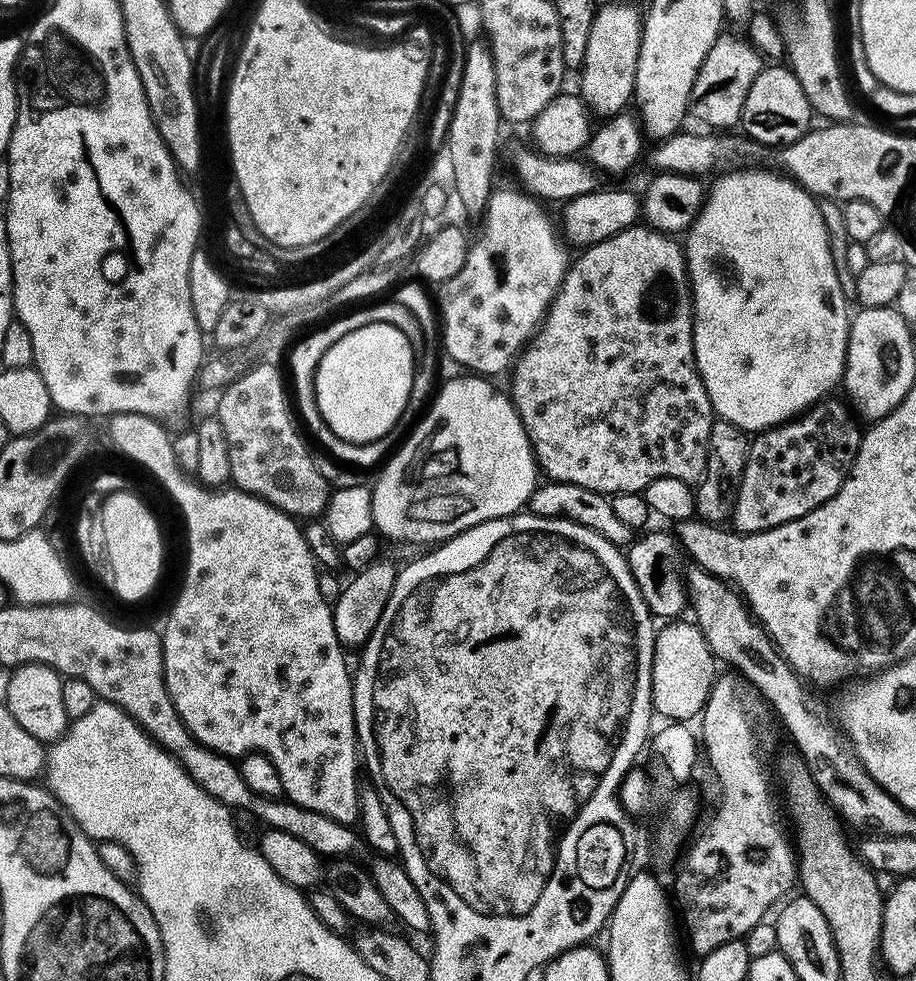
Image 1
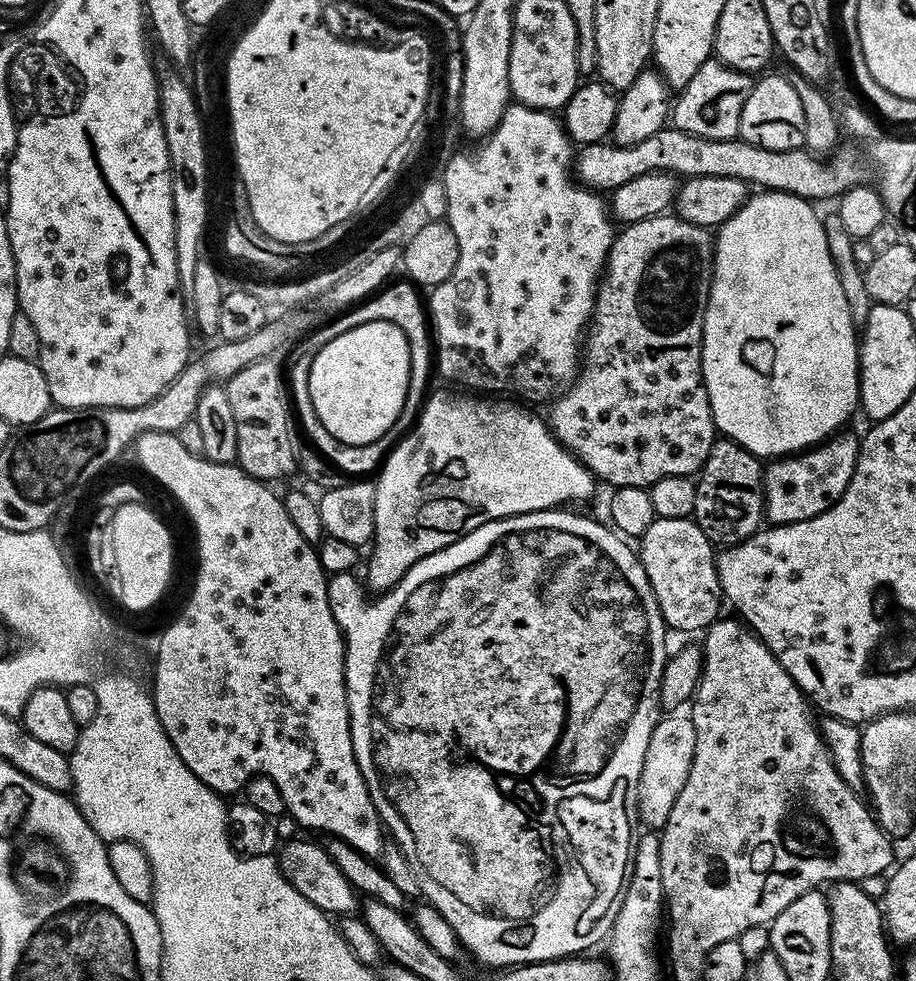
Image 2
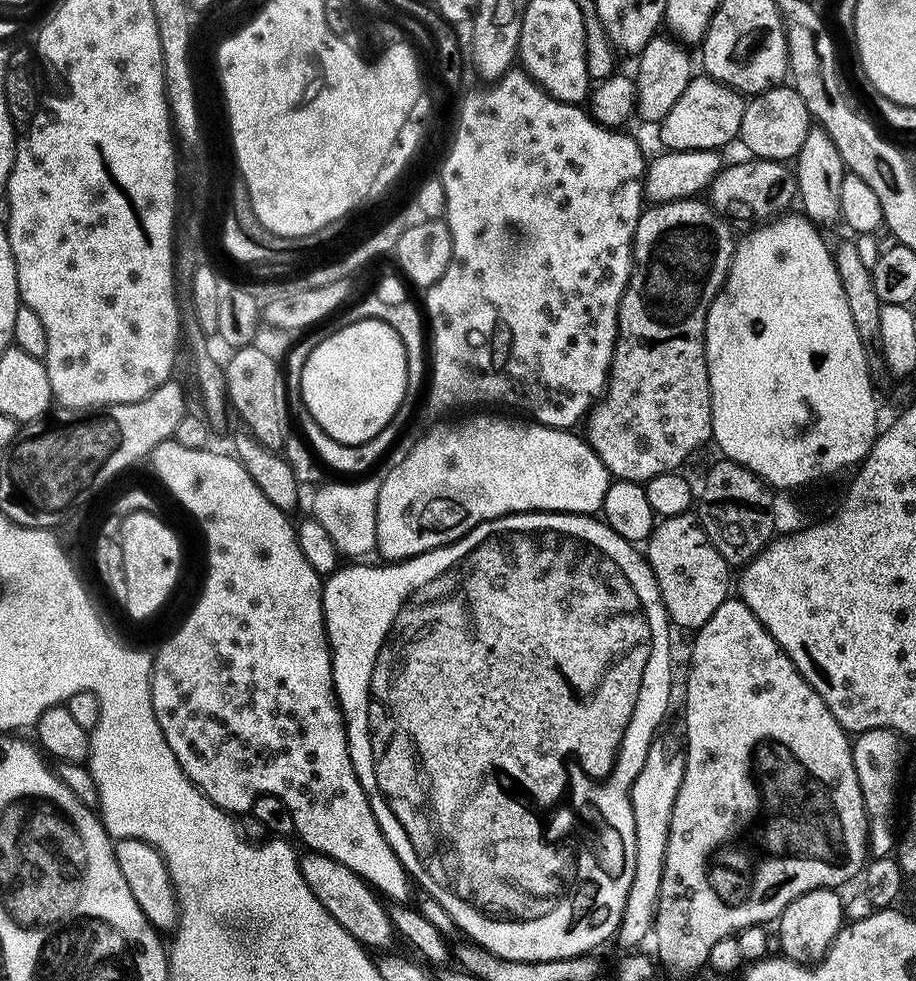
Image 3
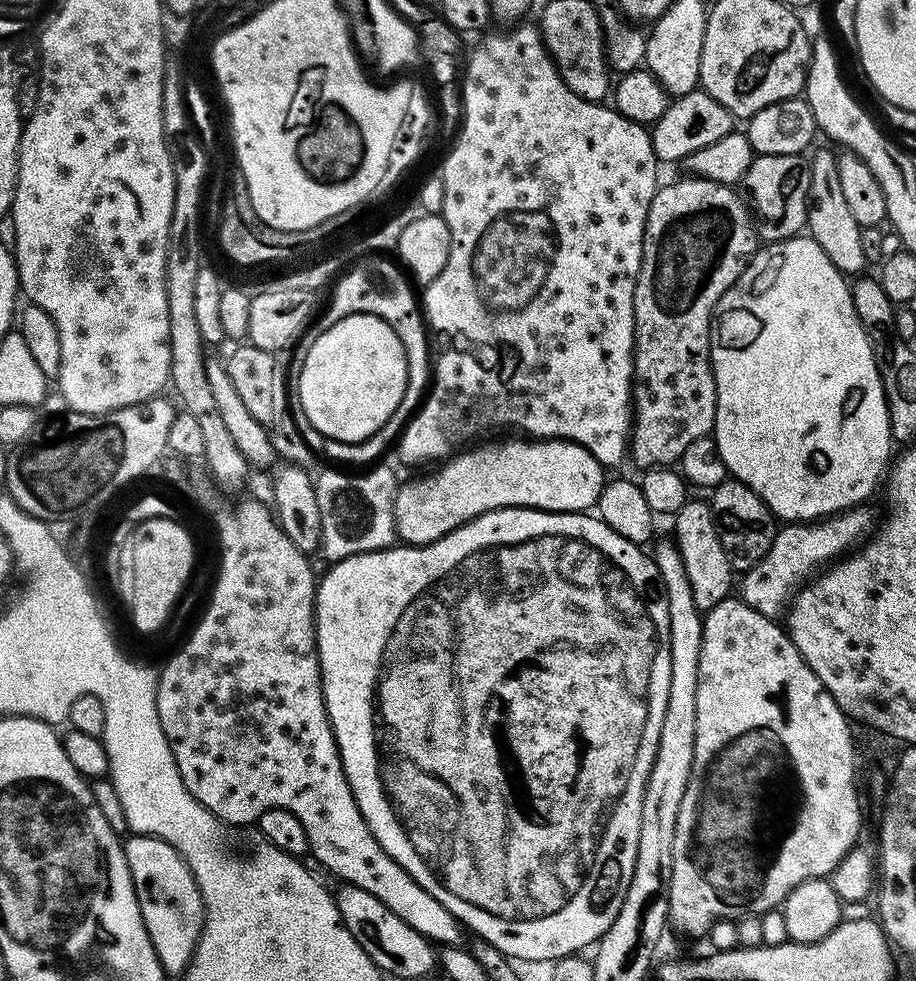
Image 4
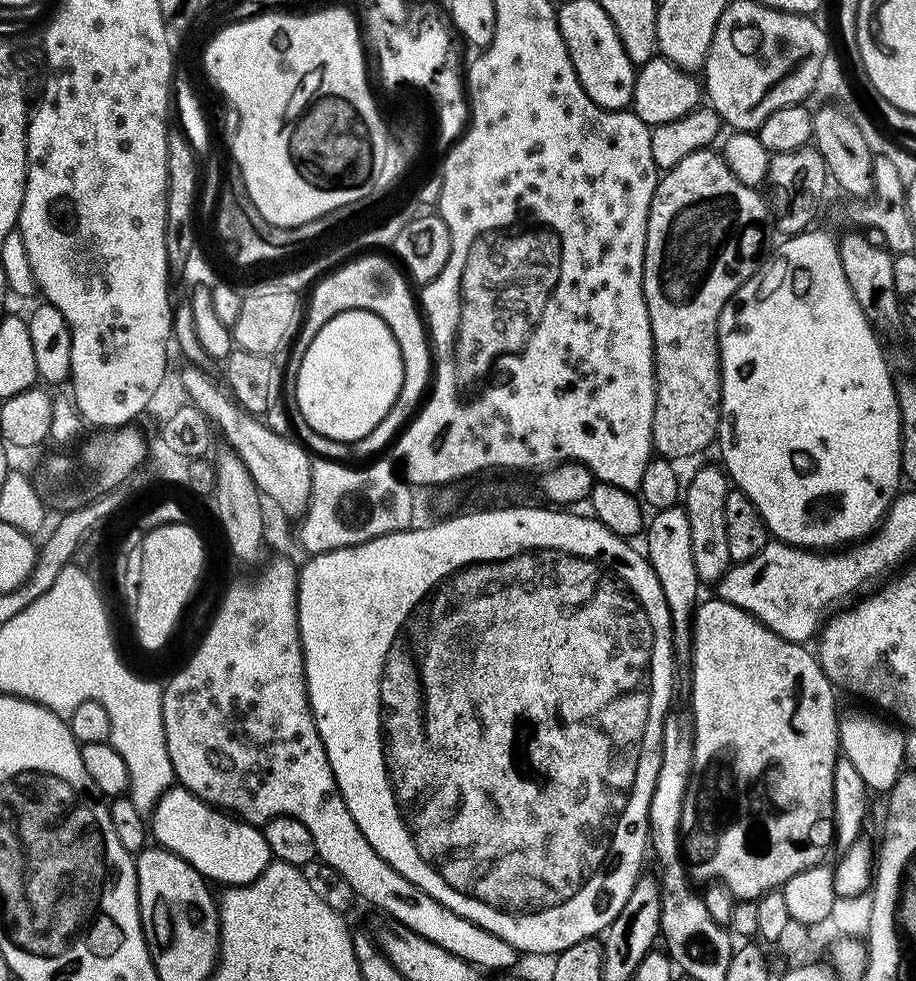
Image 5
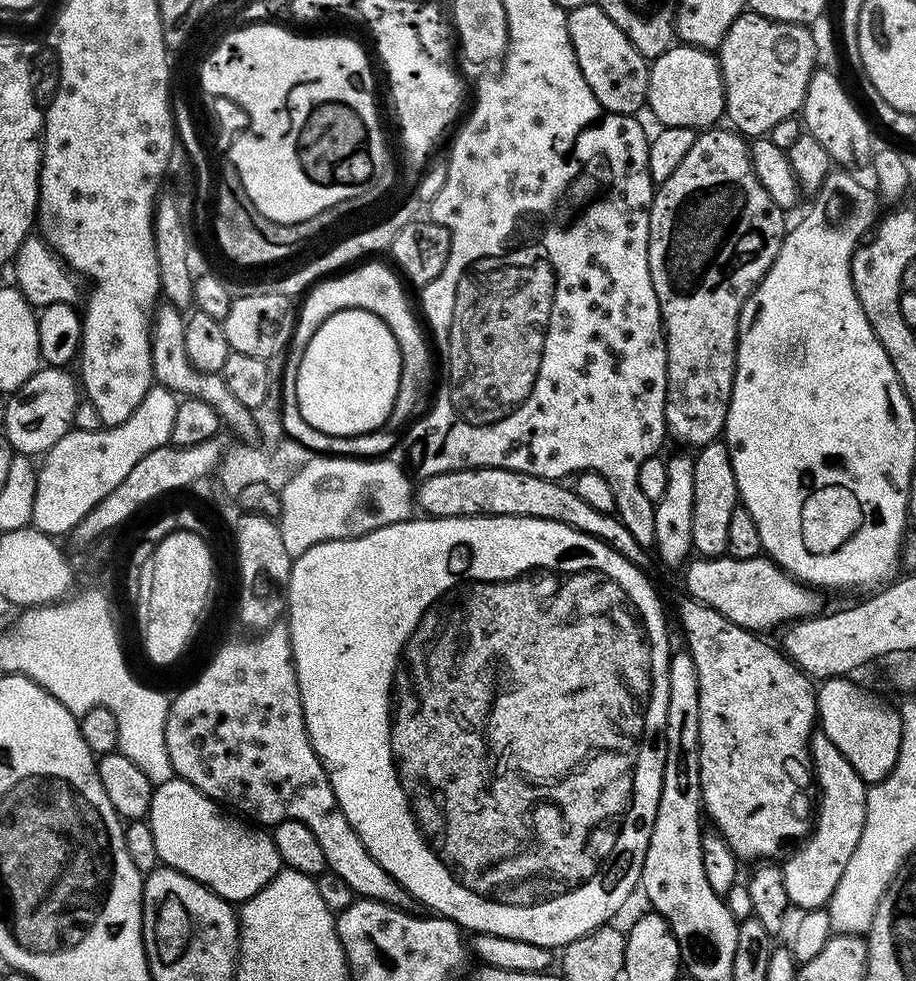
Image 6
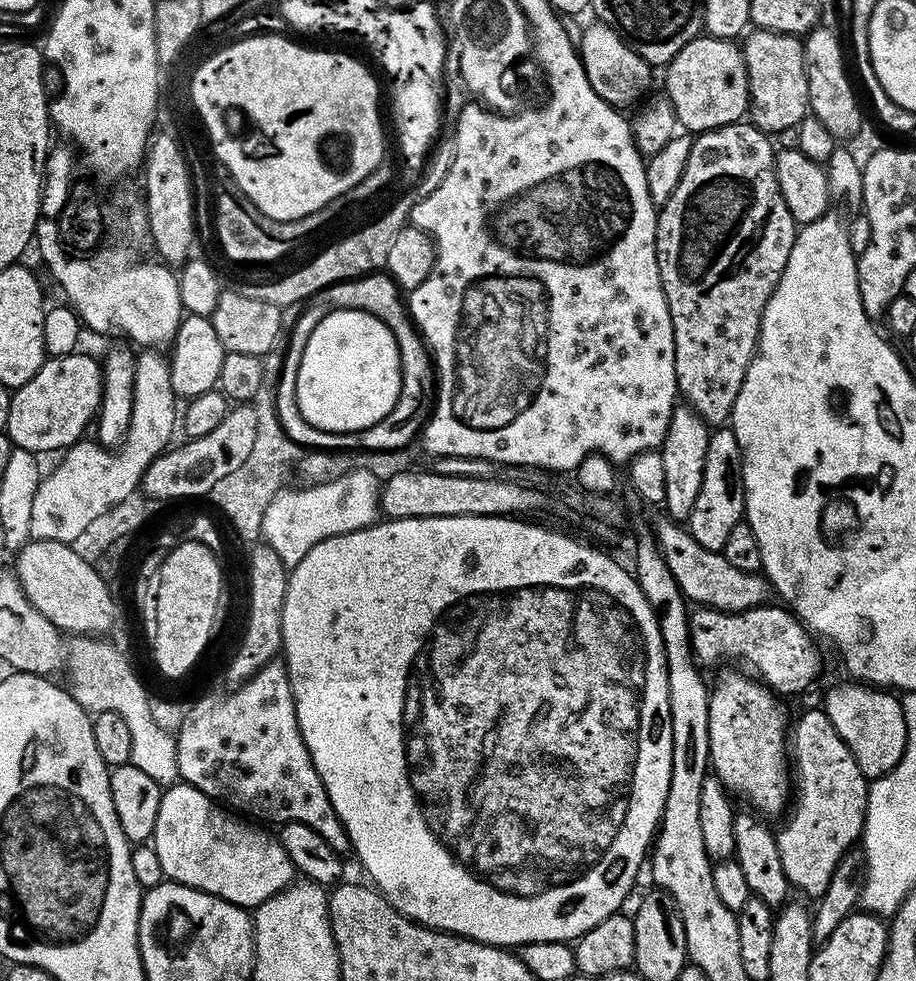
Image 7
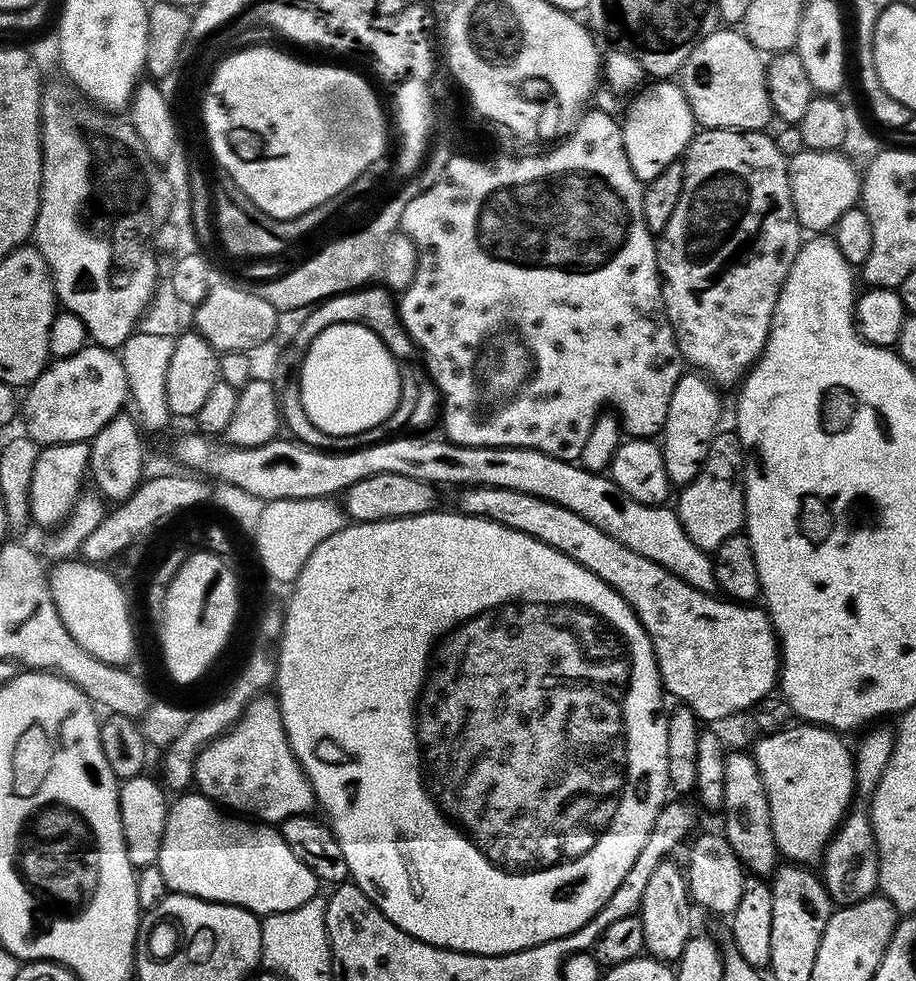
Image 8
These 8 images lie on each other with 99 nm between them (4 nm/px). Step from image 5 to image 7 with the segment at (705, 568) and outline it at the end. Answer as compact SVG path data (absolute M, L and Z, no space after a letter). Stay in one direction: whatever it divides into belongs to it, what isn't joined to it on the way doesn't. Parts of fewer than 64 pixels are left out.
M720 426L708 437L706 470L702 470L702 486L694 502L694 510L690 510L688 515L686 527L698 546L723 553L730 530L734 530L734 526L738 526L744 519L744 475L740 469L738 438L731 427Z

